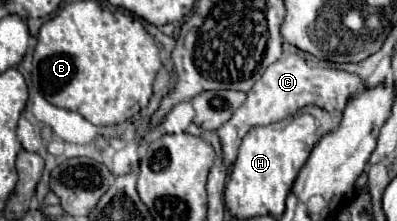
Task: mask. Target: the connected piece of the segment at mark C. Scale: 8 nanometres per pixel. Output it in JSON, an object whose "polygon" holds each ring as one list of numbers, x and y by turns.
{"polygon":[[286,55,272,63,266,73,256,81,256,85,248,91,246,101,234,111,232,119,216,129,216,135,222,145,222,163,226,169,230,169,236,161,236,151,244,139,244,135,252,127,264,127,268,123,278,123,280,119,296,115,306,105,316,105,326,111,344,109,348,101,358,93,360,77,350,75,346,71,334,69,334,67,310,67,302,57,298,55]]}

